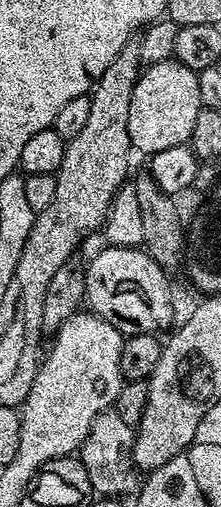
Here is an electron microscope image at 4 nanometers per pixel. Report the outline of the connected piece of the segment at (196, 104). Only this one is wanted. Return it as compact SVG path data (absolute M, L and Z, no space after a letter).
M177 59L146 65L135 83L132 101L128 108L128 139L131 150L138 152L139 149L140 152L146 153L145 155L153 155L166 150L167 147L180 147L187 144L192 135L192 127L196 127L196 115L200 115L203 108L200 99L200 83L195 70L184 67Z

